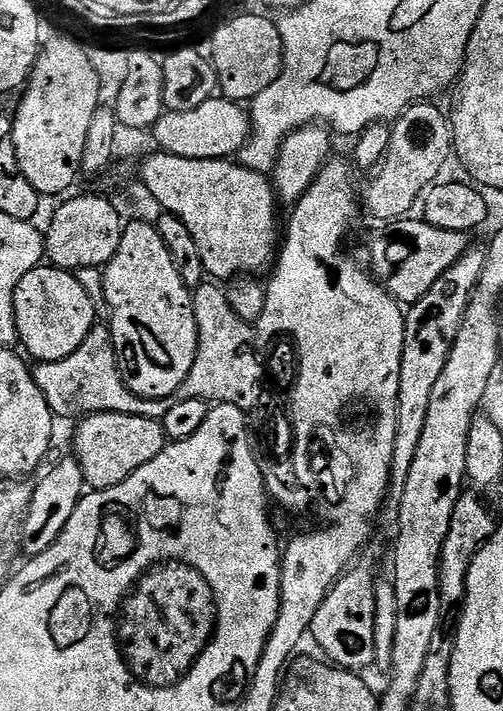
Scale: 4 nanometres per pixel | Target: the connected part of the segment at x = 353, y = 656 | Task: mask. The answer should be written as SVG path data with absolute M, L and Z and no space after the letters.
M376 542L369 543L362 556L363 559L353 563L341 576L340 581L328 591L328 597L322 602L318 614L314 614L314 622L310 629L311 639L316 639L317 646L325 652L323 655L335 667L345 668L346 671L357 674L363 673L363 668L376 664L374 614L378 577L375 576L375 572L376 559L380 556L380 548Z

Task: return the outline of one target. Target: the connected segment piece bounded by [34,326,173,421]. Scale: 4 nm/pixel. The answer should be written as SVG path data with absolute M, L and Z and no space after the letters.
M104 326L92 327L82 346L78 346L78 350L70 354L70 358L49 364L37 363L34 375L38 382L38 390L42 390L52 415L56 418L60 416L83 418L96 412L113 412L163 421L166 410L170 410L173 403L171 399L143 400L124 385L124 379L118 370L111 331Z

